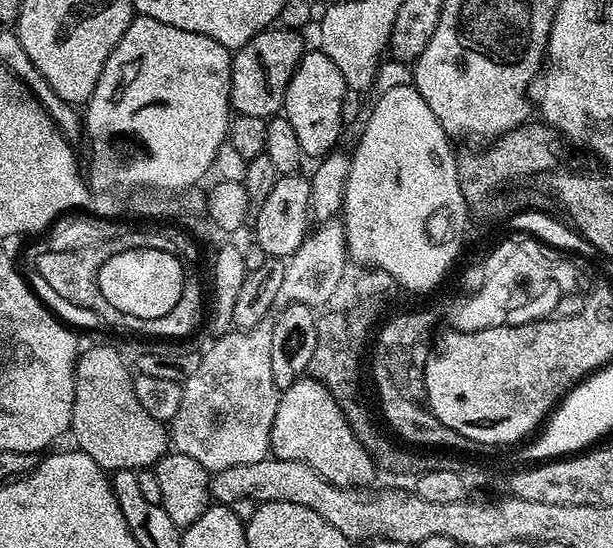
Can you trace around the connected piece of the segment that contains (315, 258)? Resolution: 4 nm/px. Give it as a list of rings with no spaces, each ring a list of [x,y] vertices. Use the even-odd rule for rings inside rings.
[[[336,220],[323,221],[310,233],[293,255],[284,263],[284,275],[281,279],[283,290],[294,288],[291,303],[308,305],[313,308],[325,307],[332,296],[333,285],[340,285],[348,265],[345,228]],[[318,227],[318,228],[317,228]],[[317,228],[317,229],[316,229]]]

